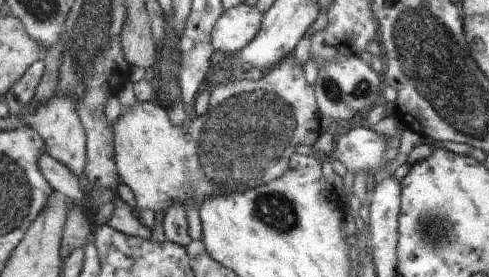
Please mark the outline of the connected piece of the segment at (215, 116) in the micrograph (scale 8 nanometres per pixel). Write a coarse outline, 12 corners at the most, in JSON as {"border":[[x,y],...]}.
{"border":[[293,52],[260,80],[205,87],[174,125],[123,110],[114,161],[137,206],[284,176],[322,132]]}

